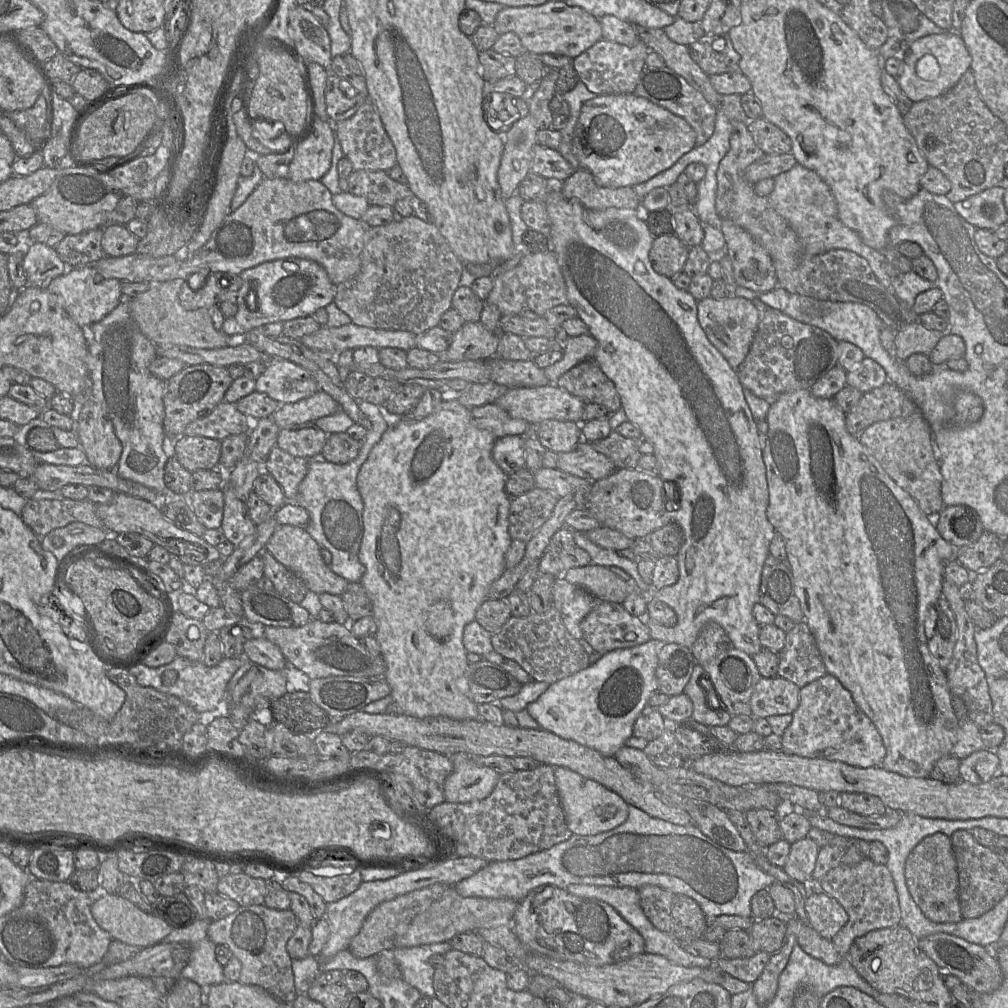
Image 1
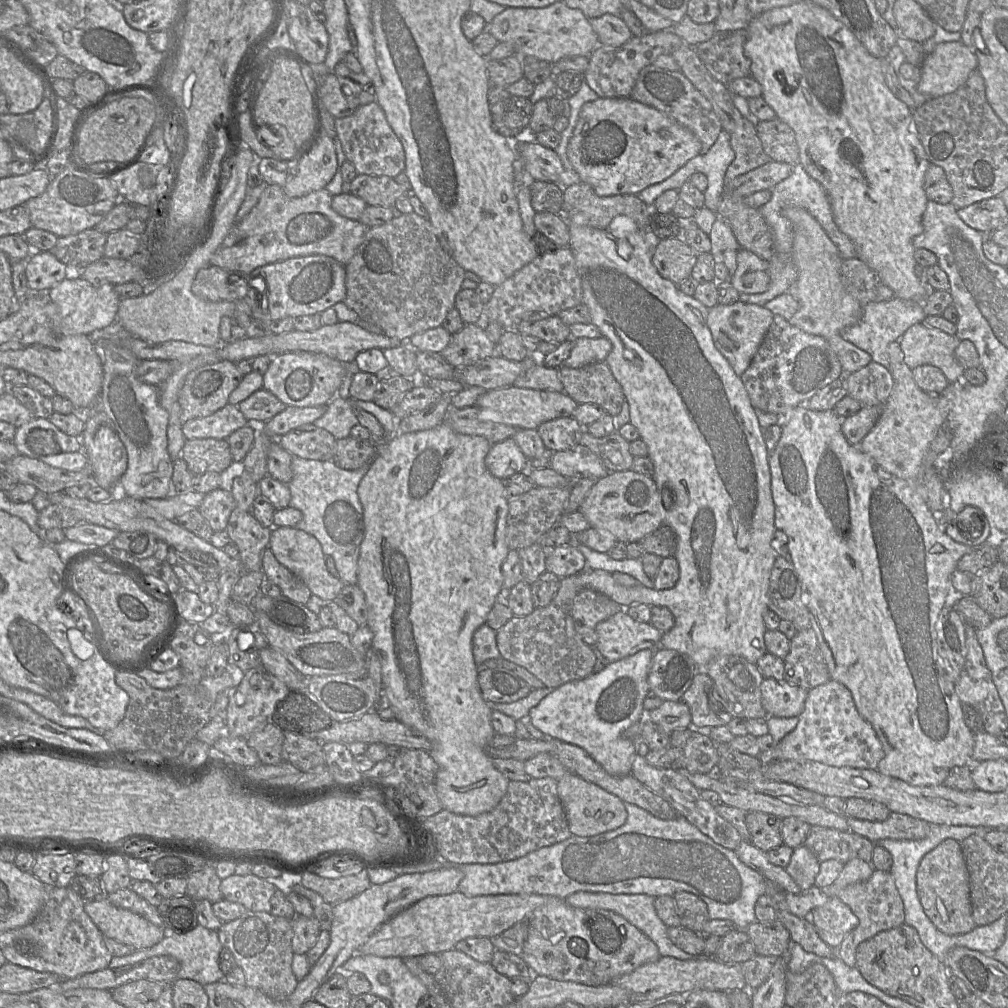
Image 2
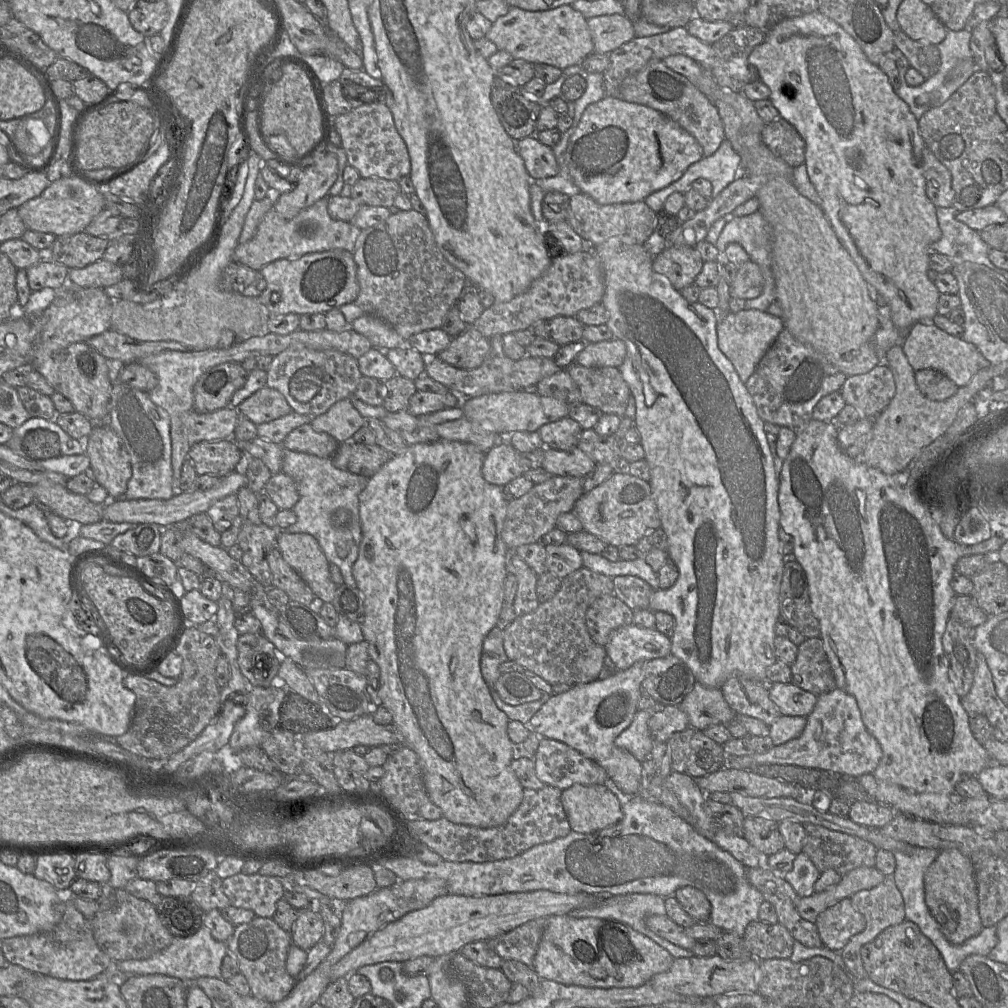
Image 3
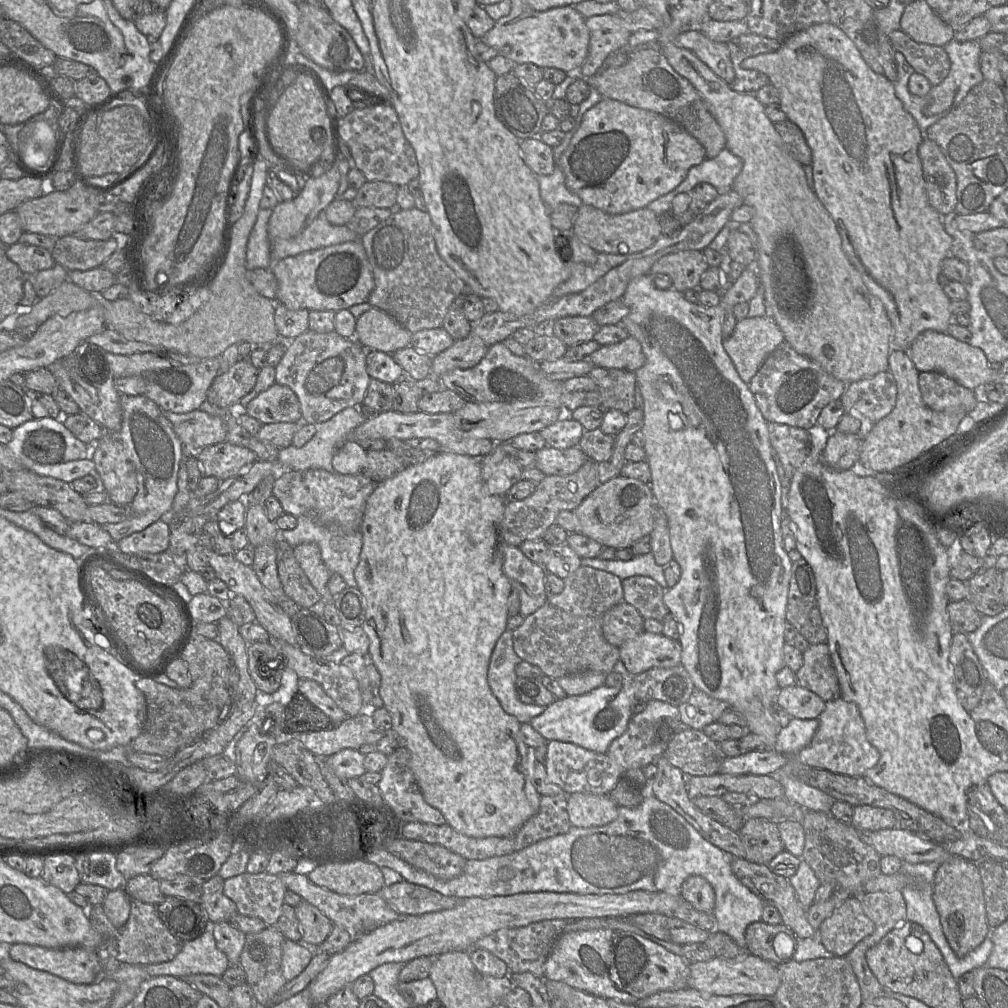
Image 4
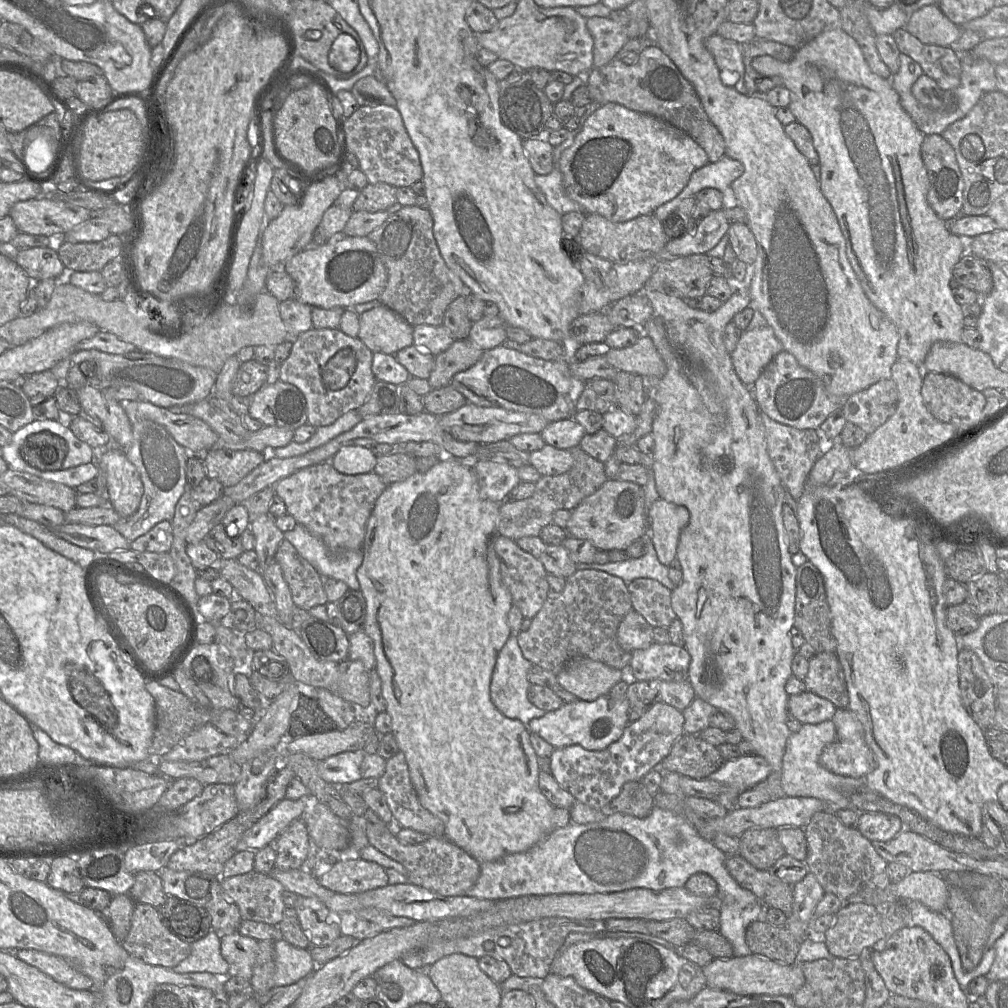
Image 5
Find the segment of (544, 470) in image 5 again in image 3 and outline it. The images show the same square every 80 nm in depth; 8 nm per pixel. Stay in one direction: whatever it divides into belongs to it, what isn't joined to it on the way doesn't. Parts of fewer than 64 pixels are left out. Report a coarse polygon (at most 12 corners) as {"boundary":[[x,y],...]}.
{"boundary":[[546,448],[542,468],[584,478],[596,465],[584,451]]}

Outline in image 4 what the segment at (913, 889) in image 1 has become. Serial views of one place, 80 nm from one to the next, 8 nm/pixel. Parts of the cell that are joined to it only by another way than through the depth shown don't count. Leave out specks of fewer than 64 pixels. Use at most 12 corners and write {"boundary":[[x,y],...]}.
{"boundary":[[952,856],[932,899],[964,958],[991,935],[979,870]]}

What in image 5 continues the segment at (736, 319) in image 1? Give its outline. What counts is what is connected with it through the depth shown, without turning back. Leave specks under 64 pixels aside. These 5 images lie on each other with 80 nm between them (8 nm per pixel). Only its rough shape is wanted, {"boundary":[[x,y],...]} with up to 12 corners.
{"boundary":[[769,325],[744,330],[730,354],[751,387],[783,346]]}

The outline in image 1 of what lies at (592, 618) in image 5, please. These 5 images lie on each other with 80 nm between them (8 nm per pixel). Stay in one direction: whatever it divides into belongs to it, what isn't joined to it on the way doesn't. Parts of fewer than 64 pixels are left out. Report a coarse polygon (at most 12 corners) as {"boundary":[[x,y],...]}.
{"boundary":[[557,608],[511,616],[494,651],[553,684],[590,666]]}

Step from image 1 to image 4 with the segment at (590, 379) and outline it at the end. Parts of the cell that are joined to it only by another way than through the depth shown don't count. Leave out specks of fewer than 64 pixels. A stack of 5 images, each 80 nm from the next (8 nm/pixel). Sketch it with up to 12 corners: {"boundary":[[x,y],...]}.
{"boundary":[[594,367],[604,410],[635,409],[635,372]]}

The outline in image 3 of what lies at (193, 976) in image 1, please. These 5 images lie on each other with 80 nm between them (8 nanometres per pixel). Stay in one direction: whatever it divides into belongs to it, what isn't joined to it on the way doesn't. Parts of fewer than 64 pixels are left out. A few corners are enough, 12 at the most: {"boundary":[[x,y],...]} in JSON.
{"boundary":[[202,925],[148,959],[118,961],[131,976],[192,983],[222,978],[226,943]]}

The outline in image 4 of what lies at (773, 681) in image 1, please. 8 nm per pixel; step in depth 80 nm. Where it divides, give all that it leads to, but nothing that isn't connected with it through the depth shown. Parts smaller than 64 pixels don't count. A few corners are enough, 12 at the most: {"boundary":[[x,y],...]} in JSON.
{"boundary":[[799,685],[781,688],[777,703],[790,716],[817,719],[826,706]]}

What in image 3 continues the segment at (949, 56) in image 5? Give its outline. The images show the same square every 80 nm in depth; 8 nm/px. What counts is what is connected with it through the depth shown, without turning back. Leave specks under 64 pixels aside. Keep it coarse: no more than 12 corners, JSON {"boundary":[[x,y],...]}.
{"boundary":[[901,30],[894,45],[925,79],[940,66],[937,45],[919,42]]}

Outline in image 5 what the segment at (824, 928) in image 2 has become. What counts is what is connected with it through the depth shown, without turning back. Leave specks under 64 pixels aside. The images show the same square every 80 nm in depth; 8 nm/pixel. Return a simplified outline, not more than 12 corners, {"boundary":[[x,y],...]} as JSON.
{"boundary":[[844,904],[824,934],[832,957],[886,940],[873,905]]}

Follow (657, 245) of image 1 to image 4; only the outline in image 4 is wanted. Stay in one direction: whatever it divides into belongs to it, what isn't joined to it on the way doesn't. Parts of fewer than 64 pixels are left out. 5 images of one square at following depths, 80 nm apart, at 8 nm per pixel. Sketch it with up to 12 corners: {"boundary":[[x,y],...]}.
{"boundary":[[685,250],[657,260],[648,274],[663,274],[684,293],[699,288],[710,267],[702,251]]}

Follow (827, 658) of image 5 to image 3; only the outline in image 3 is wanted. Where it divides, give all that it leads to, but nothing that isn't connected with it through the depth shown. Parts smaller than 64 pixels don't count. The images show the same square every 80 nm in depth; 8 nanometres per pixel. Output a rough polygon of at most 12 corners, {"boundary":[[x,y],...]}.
{"boundary":[[820,637],[798,646],[791,683],[816,696],[837,688]]}

